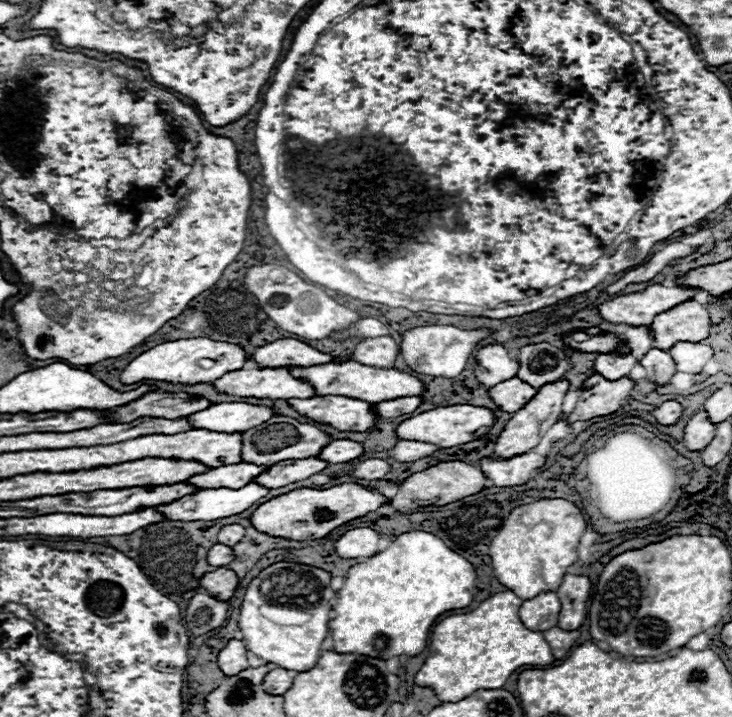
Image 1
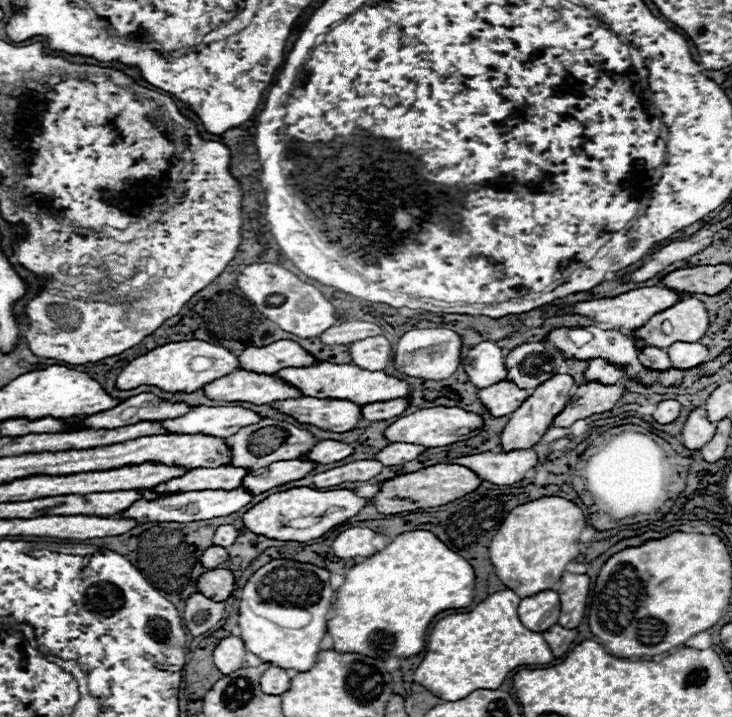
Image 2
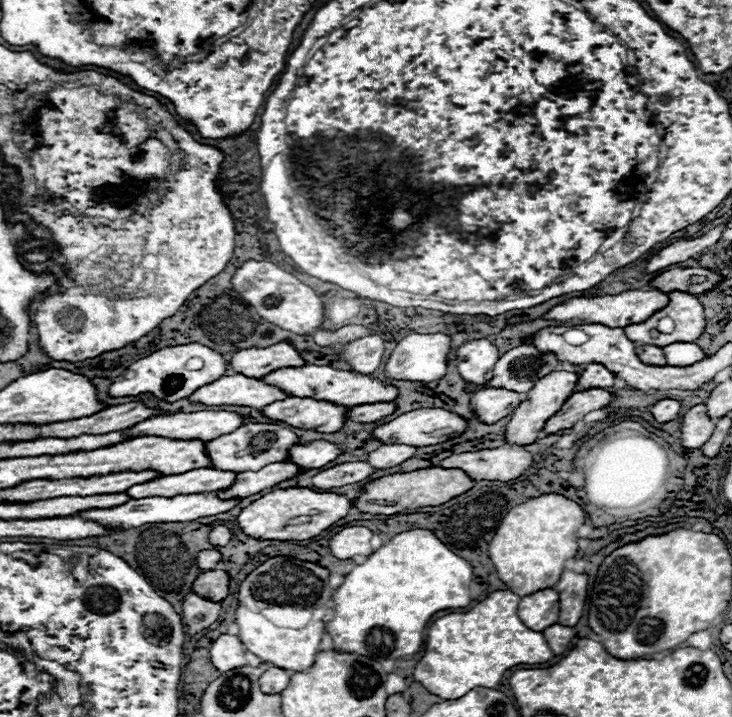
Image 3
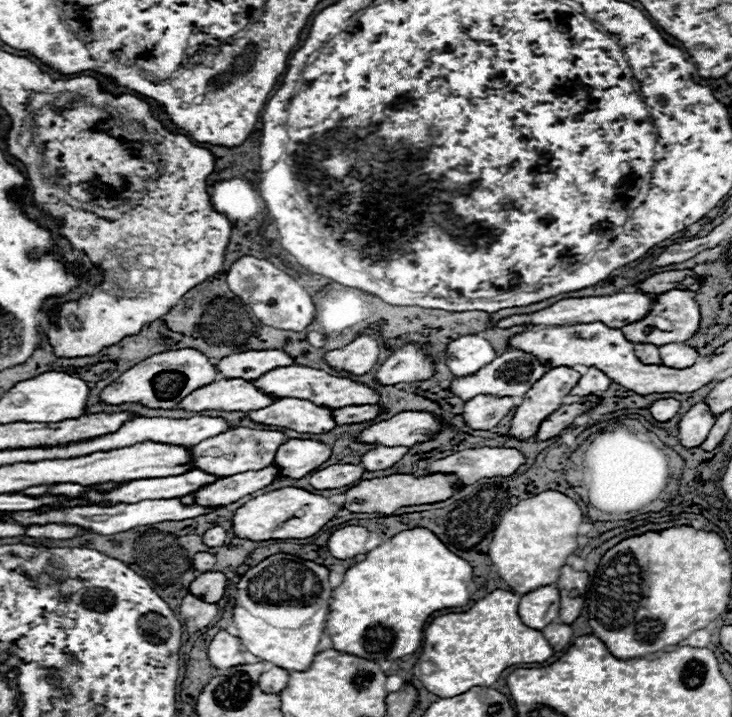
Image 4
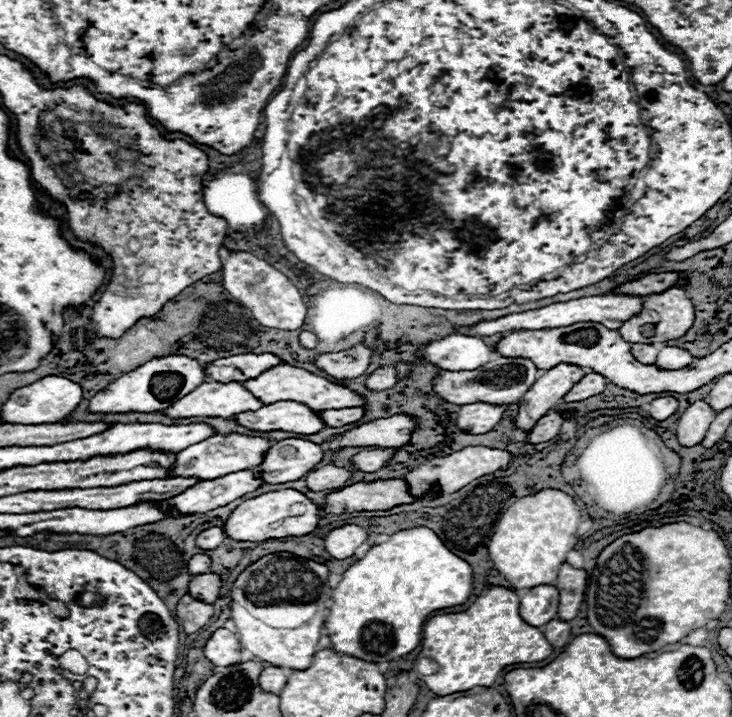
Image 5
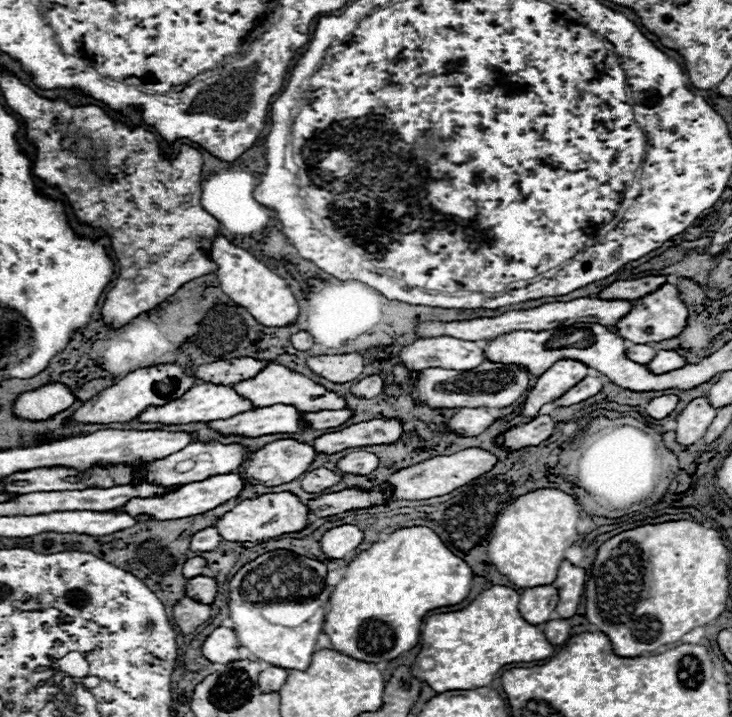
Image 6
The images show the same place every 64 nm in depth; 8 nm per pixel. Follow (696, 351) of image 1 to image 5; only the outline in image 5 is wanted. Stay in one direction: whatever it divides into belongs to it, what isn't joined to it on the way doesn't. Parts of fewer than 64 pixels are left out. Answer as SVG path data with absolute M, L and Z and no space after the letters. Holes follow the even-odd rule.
M664 346L658 352L656 358L656 368L684 368L688 364L692 364L692 356L688 352L684 352L682 348L674 348L674 346Z

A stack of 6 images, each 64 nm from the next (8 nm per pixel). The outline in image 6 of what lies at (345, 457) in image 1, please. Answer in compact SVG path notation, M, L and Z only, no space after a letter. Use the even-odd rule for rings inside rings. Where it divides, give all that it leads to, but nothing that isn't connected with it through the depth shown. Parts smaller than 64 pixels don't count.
M276 440L254 452L252 460L244 468L244 478L250 478L252 472L258 468L270 466L272 474L270 480L266 480L264 484L278 486L304 474L314 456L316 452L310 444L302 444L296 440Z

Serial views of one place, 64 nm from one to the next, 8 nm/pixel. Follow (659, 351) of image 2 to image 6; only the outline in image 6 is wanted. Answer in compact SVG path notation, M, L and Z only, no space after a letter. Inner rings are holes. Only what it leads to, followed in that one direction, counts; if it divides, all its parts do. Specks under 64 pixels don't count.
M634 344L626 350L626 356L636 364L648 364L648 360L656 356L656 350L650 344Z

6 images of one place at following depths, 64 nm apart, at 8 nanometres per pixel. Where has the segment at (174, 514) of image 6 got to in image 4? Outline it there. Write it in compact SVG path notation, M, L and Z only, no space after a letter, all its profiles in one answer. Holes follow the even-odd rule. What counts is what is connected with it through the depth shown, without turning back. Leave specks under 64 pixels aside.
M268 466L262 468L260 472L240 472L236 476L226 476L216 480L214 484L208 484L192 494L182 496L182 504L200 504L206 508L216 508L216 506L226 506L236 502L238 498L252 494L276 480L278 468Z

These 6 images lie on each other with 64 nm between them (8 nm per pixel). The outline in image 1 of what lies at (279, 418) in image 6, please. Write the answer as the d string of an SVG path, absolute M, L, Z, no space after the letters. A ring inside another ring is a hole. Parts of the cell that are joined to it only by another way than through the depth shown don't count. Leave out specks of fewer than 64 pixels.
M312 396L312 398L290 398L288 404L300 414L318 424L330 424L336 430L364 432L374 428L378 416L372 412L372 404L344 398L344 396Z

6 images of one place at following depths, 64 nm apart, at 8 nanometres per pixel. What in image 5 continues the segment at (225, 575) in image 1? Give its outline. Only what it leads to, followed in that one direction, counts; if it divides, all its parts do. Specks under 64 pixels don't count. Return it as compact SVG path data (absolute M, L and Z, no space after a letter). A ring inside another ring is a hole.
M198 574L188 584L188 594L196 600L202 600L206 604L212 604L218 600L220 594L220 578L216 574Z

